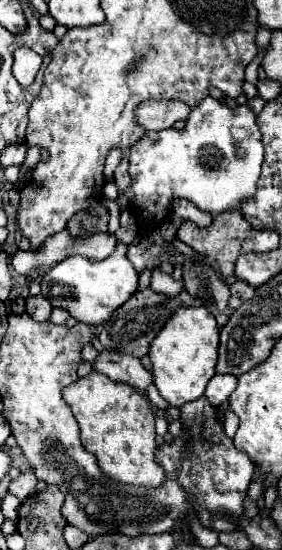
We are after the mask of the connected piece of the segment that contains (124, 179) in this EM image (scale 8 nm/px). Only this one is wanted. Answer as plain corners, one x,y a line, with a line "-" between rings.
123,158
121,160
121,164
117,166
117,170
115,170
115,184
117,184
117,188
119,188
119,192
125,192
129,186
131,186
131,176
129,176
129,172
127,172
127,158

